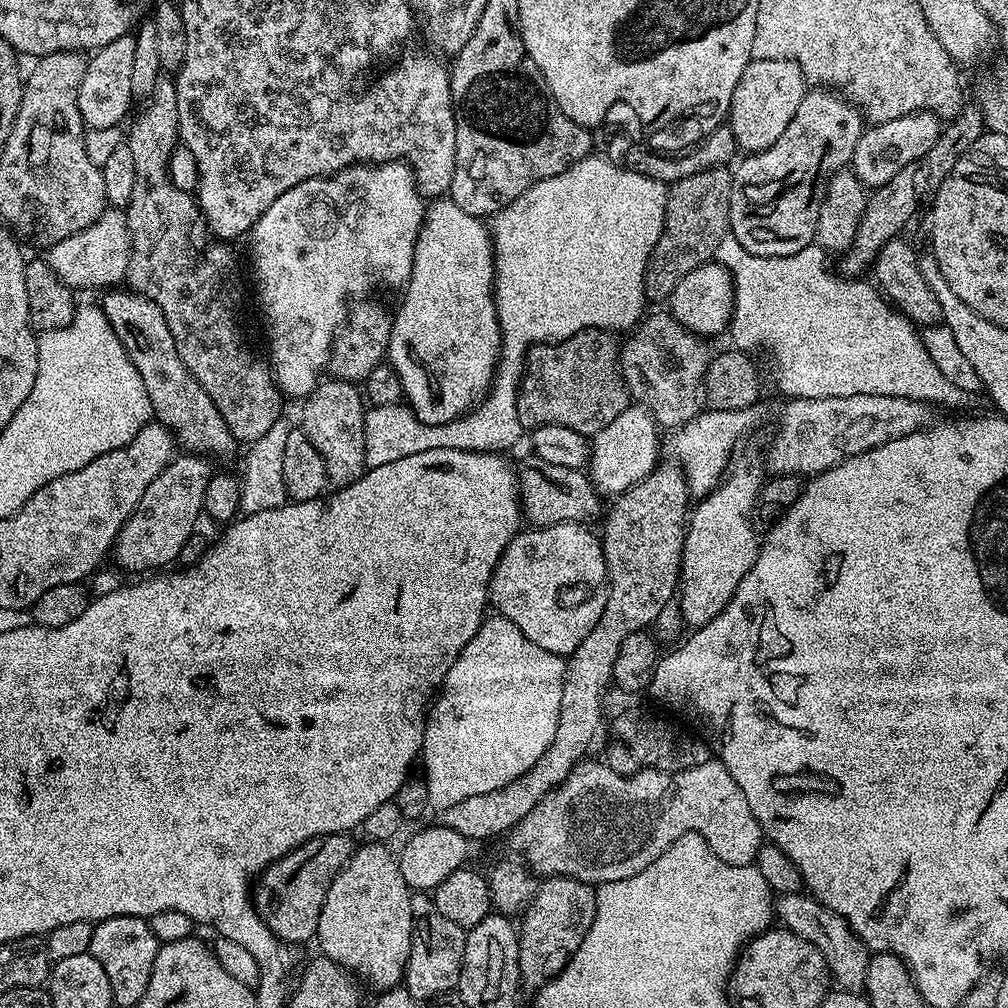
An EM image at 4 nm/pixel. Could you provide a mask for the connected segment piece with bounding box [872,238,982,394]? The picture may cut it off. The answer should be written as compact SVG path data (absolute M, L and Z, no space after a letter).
M902 238L891 240L884 244L882 250L876 255L872 267L872 275L874 274L877 280L875 283L883 295L914 324L918 326L937 324L921 331L924 349L930 354L930 358L934 359L934 364L938 366L942 374L954 386L971 394L977 393L976 390L980 390L982 386L977 371L968 362L968 358L962 353L962 350L958 349L950 328L941 323L940 307L934 298L933 291L930 290L929 284L921 274L919 255L903 240Z

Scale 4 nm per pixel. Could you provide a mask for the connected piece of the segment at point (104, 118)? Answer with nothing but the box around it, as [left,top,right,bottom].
[78,35,135,128]

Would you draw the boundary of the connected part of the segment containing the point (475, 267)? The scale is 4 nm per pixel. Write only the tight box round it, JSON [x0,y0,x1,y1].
[387,198,500,424]

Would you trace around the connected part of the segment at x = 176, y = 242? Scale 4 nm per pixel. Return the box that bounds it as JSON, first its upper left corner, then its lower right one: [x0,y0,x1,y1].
[126,78,282,442]

